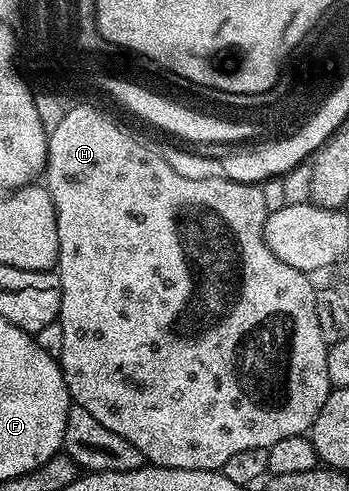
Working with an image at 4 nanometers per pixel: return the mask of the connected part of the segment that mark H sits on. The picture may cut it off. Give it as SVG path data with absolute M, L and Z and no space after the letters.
M73 104L74 112L68 113L64 118L63 125L59 129L50 129L48 133L48 164L46 166L46 188L56 212L56 226L58 227L58 259L56 260L55 272L60 278L60 316L58 322L62 327L62 349L58 356L60 370L64 376L64 382L68 388L69 398L75 404L86 407L102 427L110 427L110 431L118 431L122 439L130 439L138 451L142 451L145 462L149 465L161 465L163 469L185 469L186 471L217 471L223 470L226 459L238 455L238 451L250 451L251 449L269 449L278 439L290 439L290 435L305 436L311 430L314 419L318 419L318 411L322 411L322 403L326 403L333 386L327 377L327 357L329 344L322 339L322 330L318 327L318 314L314 311L314 299L316 298L317 286L312 285L313 278L309 274L290 267L290 263L282 263L278 259L264 238L264 224L269 212L266 207L266 199L262 199L260 185L247 185L230 181L223 175L216 177L187 177L184 173L172 169L168 161L163 161L156 153L151 153L140 141L135 141L122 126L116 121L111 121L100 109L92 105Z

